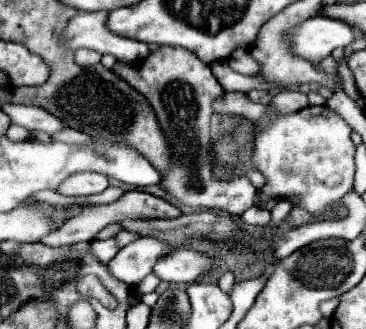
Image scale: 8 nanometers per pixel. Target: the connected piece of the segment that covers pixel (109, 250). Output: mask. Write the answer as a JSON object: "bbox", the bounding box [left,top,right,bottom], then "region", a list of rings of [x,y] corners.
{"bbox":[92,239,120,263],"region":[[[108,239],[108,241],[92,241],[92,251],[98,257],[98,261],[108,263],[112,257],[116,257],[116,253],[120,251],[116,239]]]}

